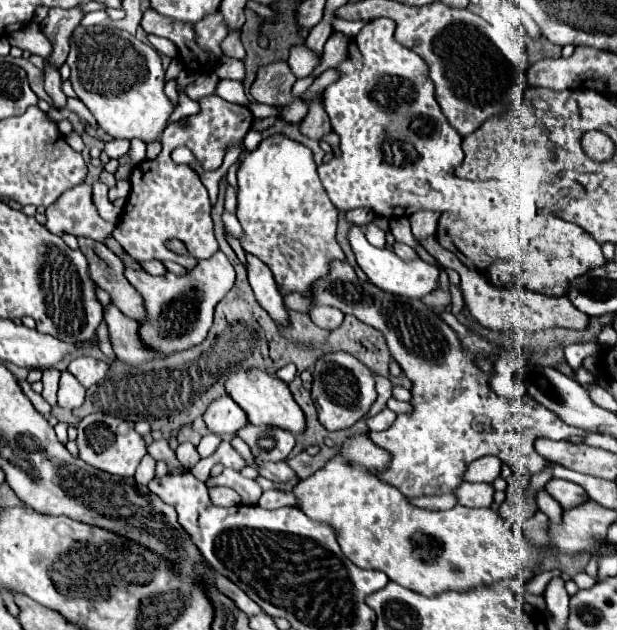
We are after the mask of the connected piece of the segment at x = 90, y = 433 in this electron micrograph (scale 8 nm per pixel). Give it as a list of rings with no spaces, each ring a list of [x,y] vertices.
[[[104,413],[88,415],[78,423],[76,443],[80,449],[82,461],[86,461],[88,465],[94,465],[96,469],[102,469],[106,473],[120,475],[120,477],[132,477],[136,473],[136,467],[140,465],[142,457],[148,453],[146,443],[142,439],[142,435],[136,433],[132,421],[124,421],[120,417],[112,417],[112,415],[104,415]]]

